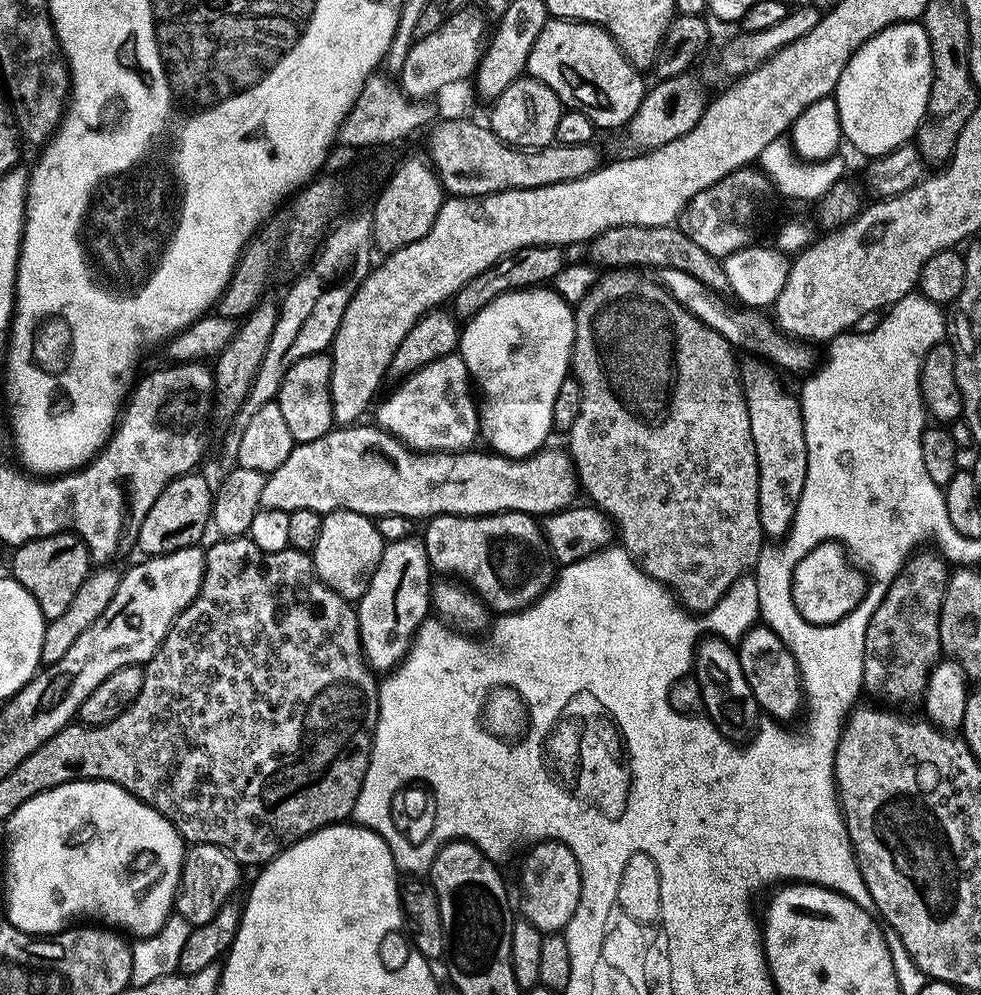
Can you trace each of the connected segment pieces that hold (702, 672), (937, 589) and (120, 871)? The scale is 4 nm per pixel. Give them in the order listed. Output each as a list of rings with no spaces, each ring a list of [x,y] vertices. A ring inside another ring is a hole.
[[[708,638],[697,647],[694,659],[696,659],[694,674],[702,686],[703,704],[707,717],[732,743],[747,743],[759,729],[762,713],[750,684],[746,682],[746,674],[742,671],[739,653],[724,643],[723,639]]]
[[[928,550],[917,551],[904,565],[866,634],[864,692],[892,706],[923,701],[932,671],[942,660],[942,602],[948,589],[950,565],[939,551],[924,551]]]
[[[80,780],[76,784],[56,788],[52,792],[26,802],[26,806],[19,808],[7,820],[6,828],[8,828],[8,905],[6,905],[6,911],[9,922],[18,930],[25,932],[27,936],[52,938],[71,929],[74,922],[83,921],[80,920],[83,916],[101,916],[105,920],[101,920],[105,925],[115,926],[127,933],[129,937],[150,937],[158,934],[176,912],[176,900],[183,878],[186,842],[180,837],[176,827],[165,816],[158,814],[158,810],[154,810],[149,804],[143,804],[137,796],[131,796],[129,792],[122,790],[116,784],[107,784],[97,780],[94,782]]]

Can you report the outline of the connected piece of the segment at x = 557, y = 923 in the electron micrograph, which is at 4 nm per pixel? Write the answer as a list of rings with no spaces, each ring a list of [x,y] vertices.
[[[559,840],[540,842],[528,856],[524,873],[520,876],[520,888],[524,891],[523,919],[531,922],[545,934],[560,934],[570,926],[574,914],[578,914],[578,902],[582,902],[582,870],[578,858]]]

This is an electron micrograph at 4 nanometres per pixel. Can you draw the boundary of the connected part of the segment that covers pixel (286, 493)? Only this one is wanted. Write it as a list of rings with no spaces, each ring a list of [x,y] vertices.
[[[344,426],[334,430],[326,438],[318,438],[318,442],[296,447],[290,458],[286,458],[286,462],[282,462],[282,466],[278,466],[278,470],[268,476],[262,490],[263,507],[291,513],[314,510],[321,514],[353,512],[373,518],[401,516],[417,522],[427,522],[435,520],[437,516],[501,516],[503,512],[521,512],[527,516],[543,518],[577,503],[576,466],[567,451],[541,450],[527,460],[511,460],[488,450],[425,454],[412,451],[379,426],[364,427]]]

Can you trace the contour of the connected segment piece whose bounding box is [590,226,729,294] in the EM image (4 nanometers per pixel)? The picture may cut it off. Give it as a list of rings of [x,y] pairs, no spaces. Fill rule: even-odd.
[[[622,226],[604,232],[591,241],[593,265],[604,270],[682,270],[682,274],[690,274],[702,282],[712,293],[721,294],[729,291],[728,279],[724,273],[724,265],[719,259],[711,257],[701,247],[681,231],[679,227],[647,228],[646,226]]]

